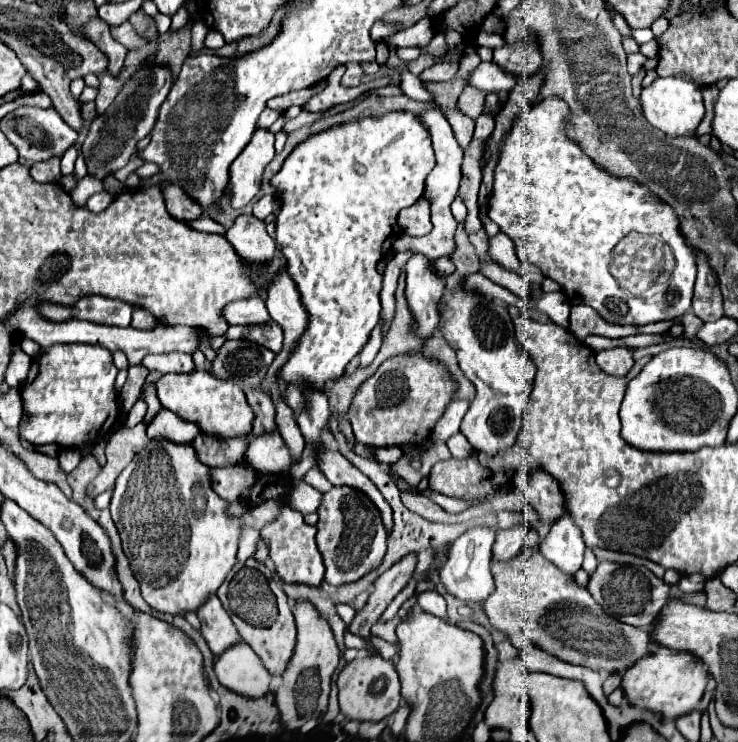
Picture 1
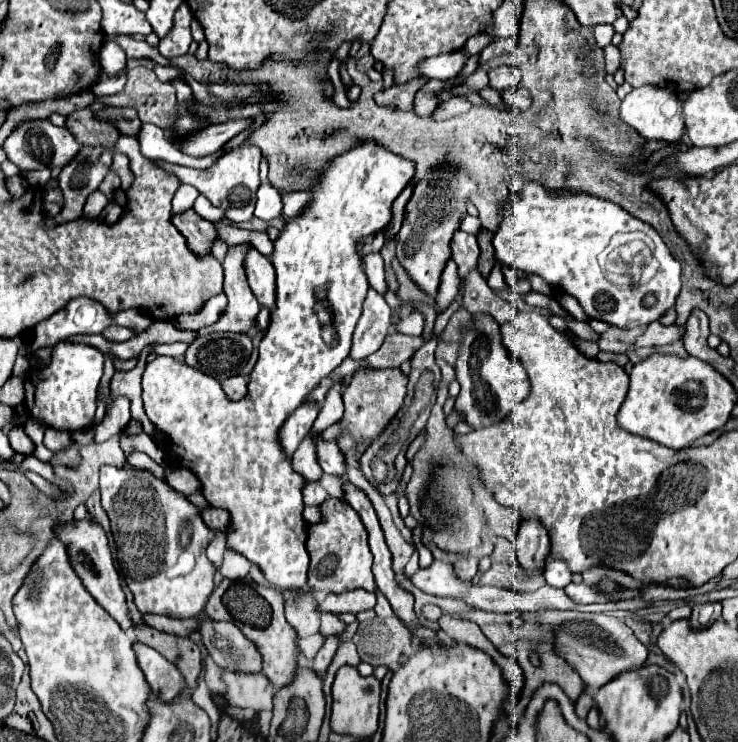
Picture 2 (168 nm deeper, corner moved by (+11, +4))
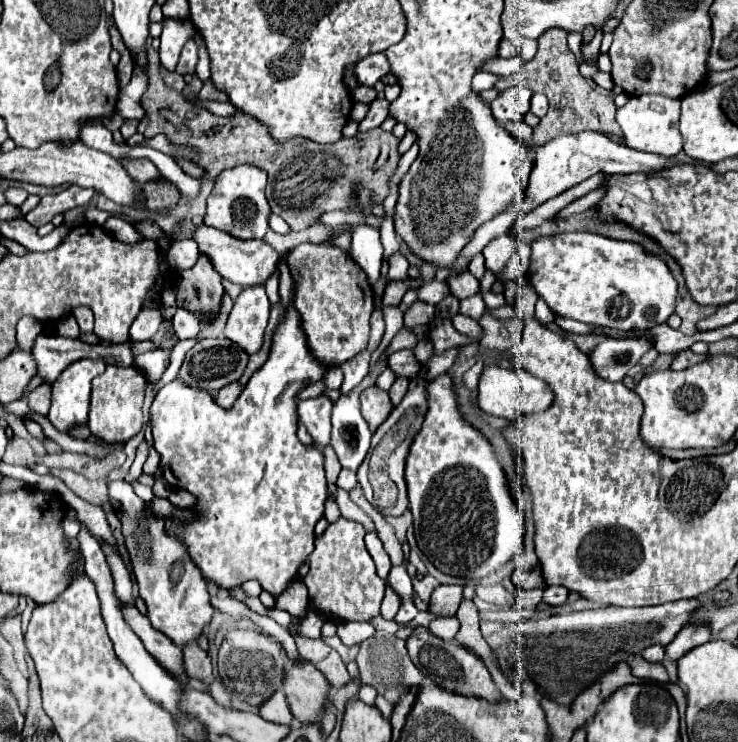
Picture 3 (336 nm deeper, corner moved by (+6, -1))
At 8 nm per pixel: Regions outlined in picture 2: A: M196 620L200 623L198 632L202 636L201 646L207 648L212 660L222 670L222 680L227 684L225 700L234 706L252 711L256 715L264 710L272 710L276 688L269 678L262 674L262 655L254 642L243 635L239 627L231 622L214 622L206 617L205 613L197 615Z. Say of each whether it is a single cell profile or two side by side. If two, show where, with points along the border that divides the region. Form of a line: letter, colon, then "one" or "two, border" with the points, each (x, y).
A: two, border (222, 670), (227, 669), (241, 673), (261, 673)

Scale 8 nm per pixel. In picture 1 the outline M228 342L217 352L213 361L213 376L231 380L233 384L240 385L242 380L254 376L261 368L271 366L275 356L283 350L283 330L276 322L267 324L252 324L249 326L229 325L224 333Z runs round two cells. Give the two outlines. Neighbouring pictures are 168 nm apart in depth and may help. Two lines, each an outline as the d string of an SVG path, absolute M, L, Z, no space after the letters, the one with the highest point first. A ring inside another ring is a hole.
M274 321L267 324L252 324L249 326L229 325L228 331L223 336L230 340L249 340L259 346L268 348L276 355L283 350L283 330Z
M228 339L225 346L217 352L213 361L213 376L231 380L240 385L242 380L254 376L261 368L271 366L276 354L244 339Z

